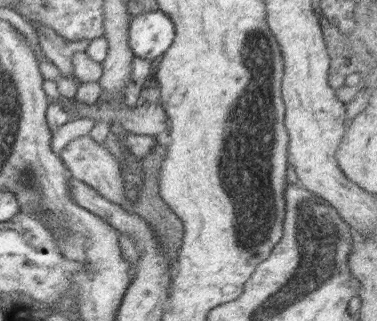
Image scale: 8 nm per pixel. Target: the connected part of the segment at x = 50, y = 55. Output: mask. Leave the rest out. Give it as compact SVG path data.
M34 27L38 35L38 42L45 57L55 64L63 73L72 73L71 58L75 51L79 51L79 43L68 43L68 40L60 36L49 27Z

